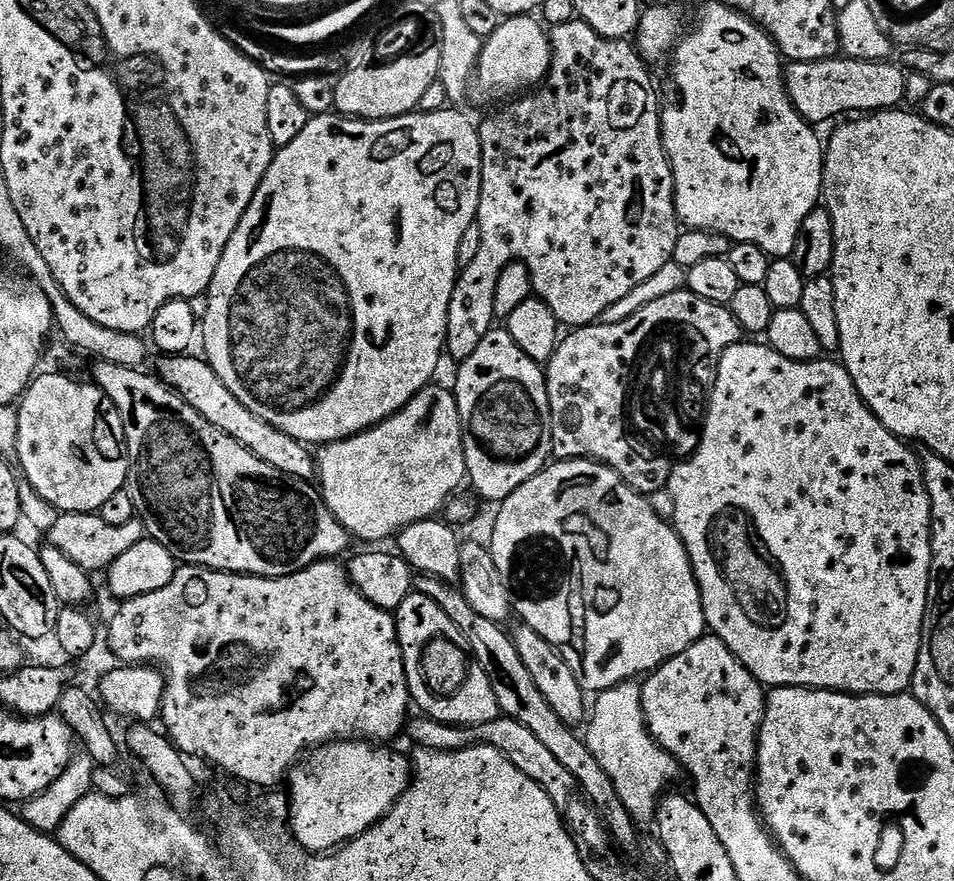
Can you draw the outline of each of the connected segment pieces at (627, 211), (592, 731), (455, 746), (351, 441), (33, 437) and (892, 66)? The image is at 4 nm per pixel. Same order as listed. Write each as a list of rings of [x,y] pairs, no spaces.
[[[579,18],[566,22],[562,26],[551,26],[552,65],[548,68],[546,85],[537,87],[519,98],[513,99],[501,112],[479,121],[480,149],[482,150],[482,190],[478,202],[476,225],[482,234],[482,246],[470,266],[461,268],[454,286],[454,294],[450,294],[450,310],[448,311],[448,329],[444,346],[447,355],[453,356],[456,362],[470,358],[478,342],[486,338],[486,334],[494,327],[494,286],[498,286],[498,274],[508,264],[522,263],[530,270],[532,291],[550,310],[554,310],[554,318],[562,326],[569,329],[585,328],[588,324],[599,321],[602,313],[614,302],[622,302],[634,286],[642,286],[646,278],[651,278],[662,270],[662,266],[673,263],[674,246],[678,242],[682,225],[676,219],[676,191],[672,177],[672,163],[664,152],[664,139],[660,133],[660,117],[662,103],[656,97],[656,88],[652,85],[652,76],[648,73],[649,65],[640,55],[635,43],[628,40],[611,40],[598,30],[594,30],[586,21]]]
[[[627,680],[599,693],[595,697],[596,705],[590,708],[586,743],[590,754],[598,758],[602,770],[610,774],[610,782],[614,782],[618,798],[622,798],[622,806],[630,810],[633,820],[645,822],[655,817],[661,797],[673,787],[671,784],[676,775],[681,775],[682,769],[678,761],[648,733],[640,690],[641,685],[636,680]]]
[[[421,715],[419,719],[413,719],[406,728],[406,736],[409,736],[416,746],[429,748],[435,752],[457,752],[463,748],[470,748],[474,744],[494,746],[494,750],[504,752],[506,758],[510,758],[510,762],[514,762],[514,766],[518,770],[522,770],[522,774],[526,774],[526,778],[538,782],[538,786],[542,786],[542,790],[546,790],[546,794],[560,811],[560,815],[563,816],[564,823],[568,825],[569,829],[579,829],[584,824],[583,820],[593,819],[594,809],[582,795],[574,774],[570,774],[570,770],[566,770],[566,766],[562,766],[562,762],[558,762],[558,758],[554,758],[552,751],[531,730],[526,730],[526,726],[522,726],[522,722],[512,720],[505,715],[501,715],[500,719],[494,722],[475,726],[443,724],[437,720],[431,720],[429,716],[425,715]]]
[[[433,382],[423,388],[381,424],[337,444],[325,444],[315,453],[318,487],[326,506],[355,539],[392,538],[414,522],[435,517],[453,498],[455,488],[465,483],[466,462],[456,394],[451,387],[439,388],[438,384]]]
[[[48,372],[37,375],[29,384],[28,389],[24,391],[23,396],[18,401],[18,458],[20,459],[18,468],[22,473],[23,479],[34,490],[38,490],[38,494],[42,498],[46,498],[46,502],[50,502],[59,508],[61,512],[90,512],[99,513],[100,508],[112,495],[118,494],[128,483],[128,446],[124,442],[124,427],[122,426],[122,418],[118,414],[118,410],[114,406],[114,402],[110,402],[110,398],[99,386],[94,382],[88,384],[79,384],[76,380],[71,380],[68,376],[59,376],[56,372]]]
[[[843,54],[830,60],[798,60],[785,67],[784,85],[798,114],[809,124],[821,126],[835,116],[899,109],[905,103],[908,77],[905,69],[897,64],[887,60],[849,60]]]

